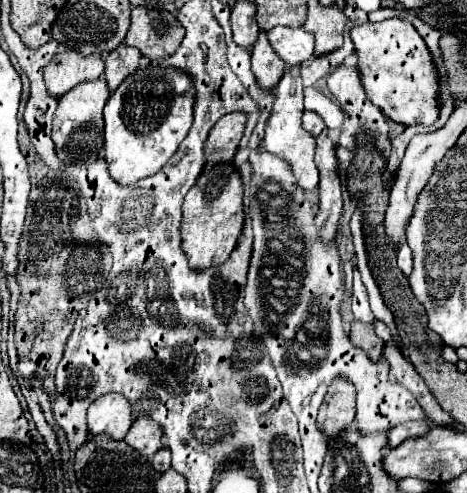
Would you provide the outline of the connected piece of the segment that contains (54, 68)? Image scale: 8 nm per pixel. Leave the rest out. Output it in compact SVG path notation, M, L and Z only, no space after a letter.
M61 51L57 53L49 65L45 67L45 87L47 93L55 99L61 99L67 89L77 87L83 81L93 81L103 73L103 59L105 57L83 57L81 53Z

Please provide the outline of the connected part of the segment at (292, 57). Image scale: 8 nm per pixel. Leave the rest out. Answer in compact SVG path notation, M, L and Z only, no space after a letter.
M273 27L267 31L267 39L275 53L287 65L301 65L303 61L313 57L315 39L305 29L291 29L291 27Z

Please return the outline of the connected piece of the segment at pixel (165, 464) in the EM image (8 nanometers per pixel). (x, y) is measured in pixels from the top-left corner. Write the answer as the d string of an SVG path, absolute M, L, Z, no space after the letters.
M159 449L159 451L155 453L151 465L153 465L153 469L159 471L159 473L167 471L167 469L171 467L171 451L169 451L169 449Z

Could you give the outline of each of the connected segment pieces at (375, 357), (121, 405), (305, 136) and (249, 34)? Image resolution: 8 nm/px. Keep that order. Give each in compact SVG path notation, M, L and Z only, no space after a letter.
M353 321L353 325L351 325L351 333L349 333L349 339L351 339L351 343L353 343L355 347L363 349L363 351L371 357L371 361L379 361L385 341L383 341L381 337L375 335L371 323L365 325L365 323Z
M119 393L101 395L87 409L87 427L91 435L109 435L119 441L127 435L131 423L131 405Z
M285 73L279 85L275 87L275 103L271 109L271 115L265 123L265 137L259 143L259 151L273 153L287 161L291 165L291 171L295 175L295 181L299 187L311 191L319 183L319 172L313 161L315 155L315 139L301 127L301 115L303 115L303 85L301 77L293 77L291 73Z
M239 1L239 5L231 11L231 29L233 29L233 41L243 47L251 49L255 39L259 37L259 29L255 29L255 9L247 5L247 1Z

